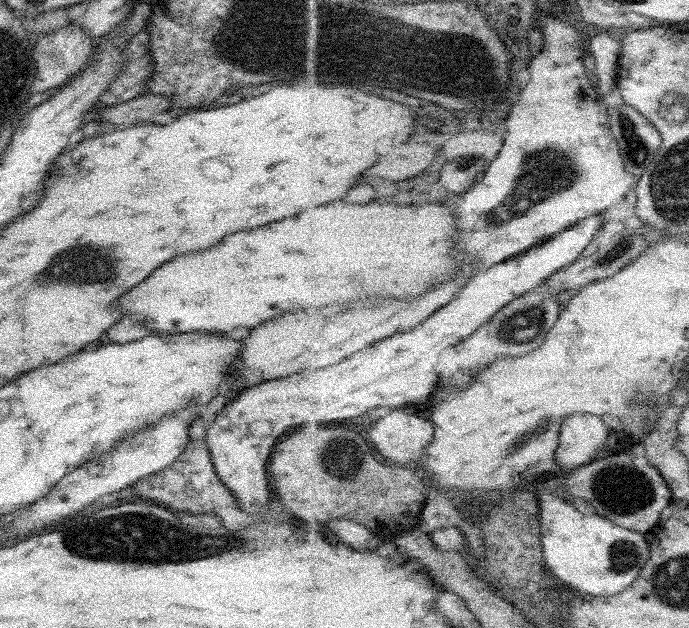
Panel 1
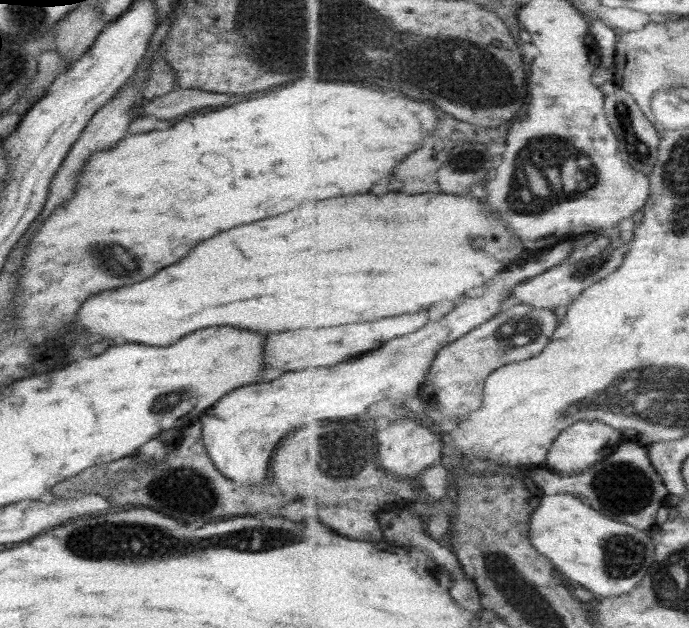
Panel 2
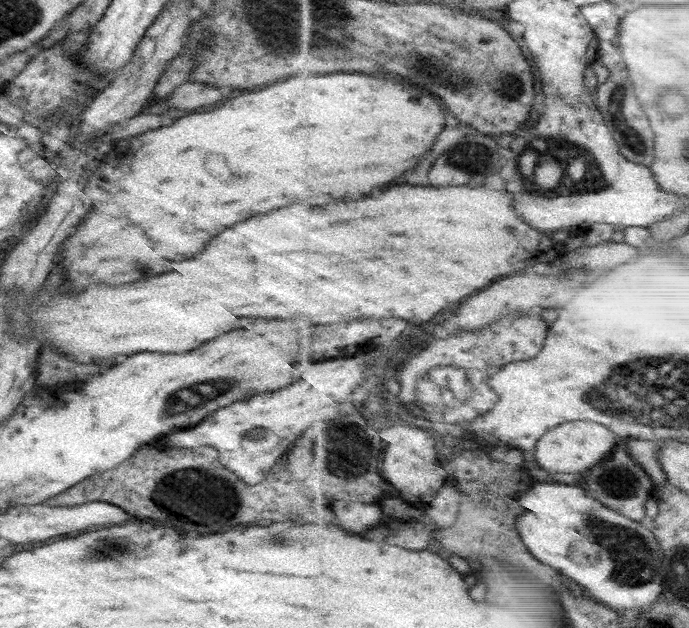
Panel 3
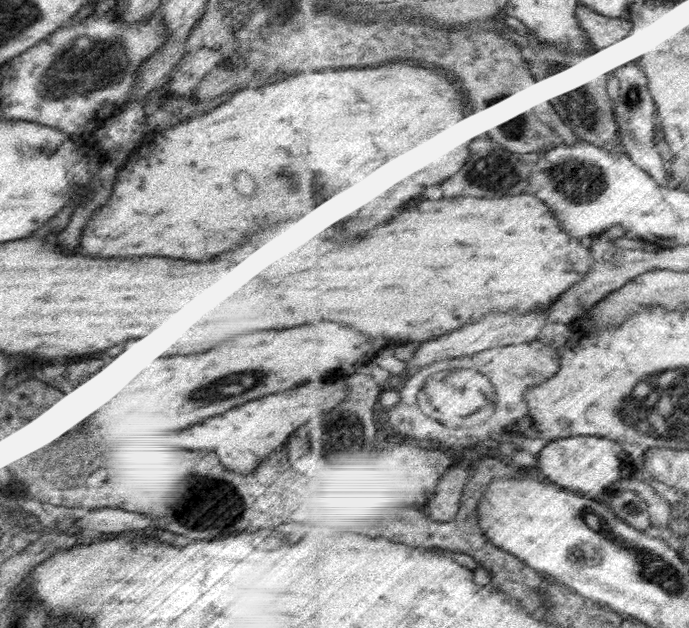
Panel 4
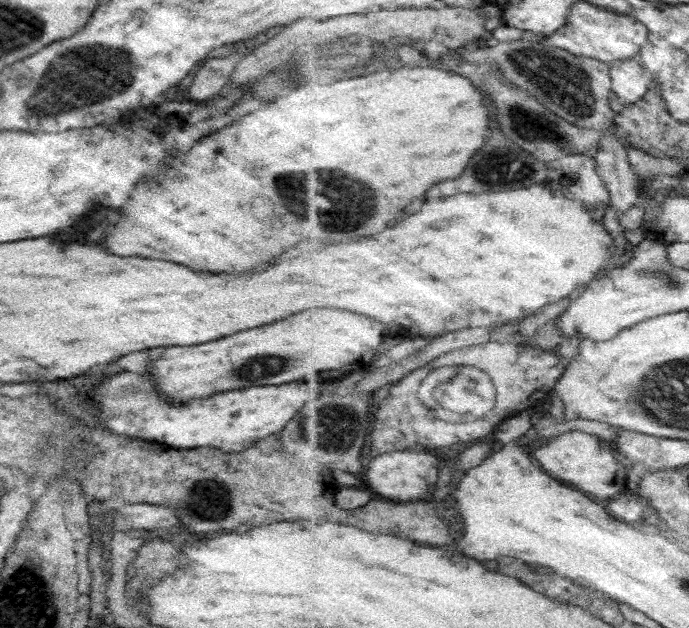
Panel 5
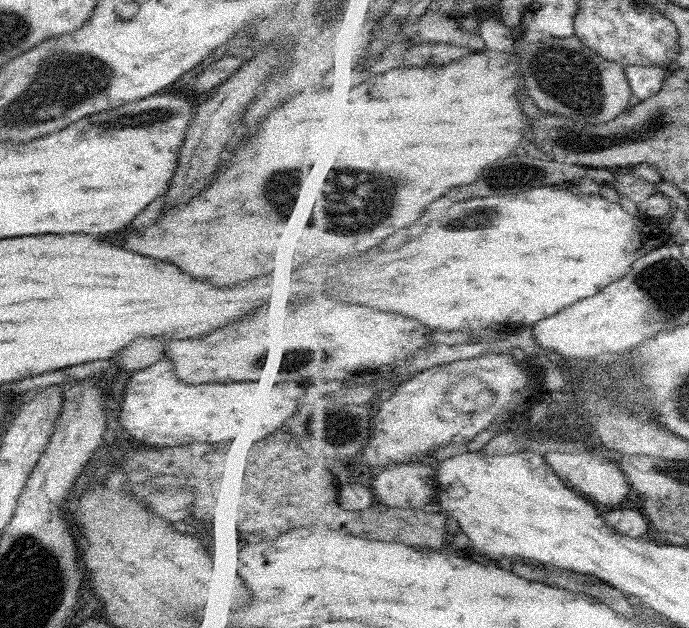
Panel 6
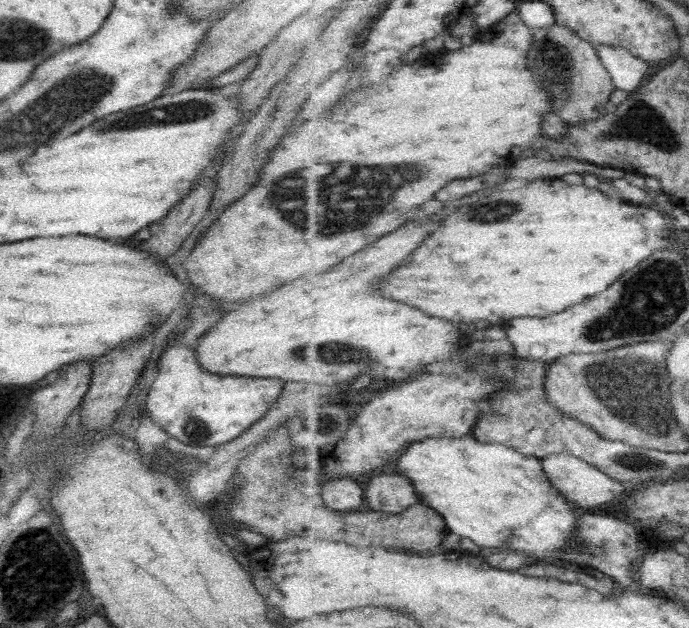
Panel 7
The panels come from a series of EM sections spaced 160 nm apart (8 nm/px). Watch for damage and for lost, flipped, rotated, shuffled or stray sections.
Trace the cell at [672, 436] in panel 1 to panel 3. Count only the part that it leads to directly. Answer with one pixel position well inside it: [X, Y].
[646, 452]

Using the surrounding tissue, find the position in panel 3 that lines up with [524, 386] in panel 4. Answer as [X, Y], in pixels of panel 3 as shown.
[513, 375]

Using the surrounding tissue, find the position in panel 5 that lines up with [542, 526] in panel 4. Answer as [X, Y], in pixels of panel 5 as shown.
[538, 519]

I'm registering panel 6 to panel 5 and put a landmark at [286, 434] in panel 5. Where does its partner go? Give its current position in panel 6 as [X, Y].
[292, 436]

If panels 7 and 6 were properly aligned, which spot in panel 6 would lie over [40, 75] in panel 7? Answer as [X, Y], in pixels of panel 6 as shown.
[27, 72]

